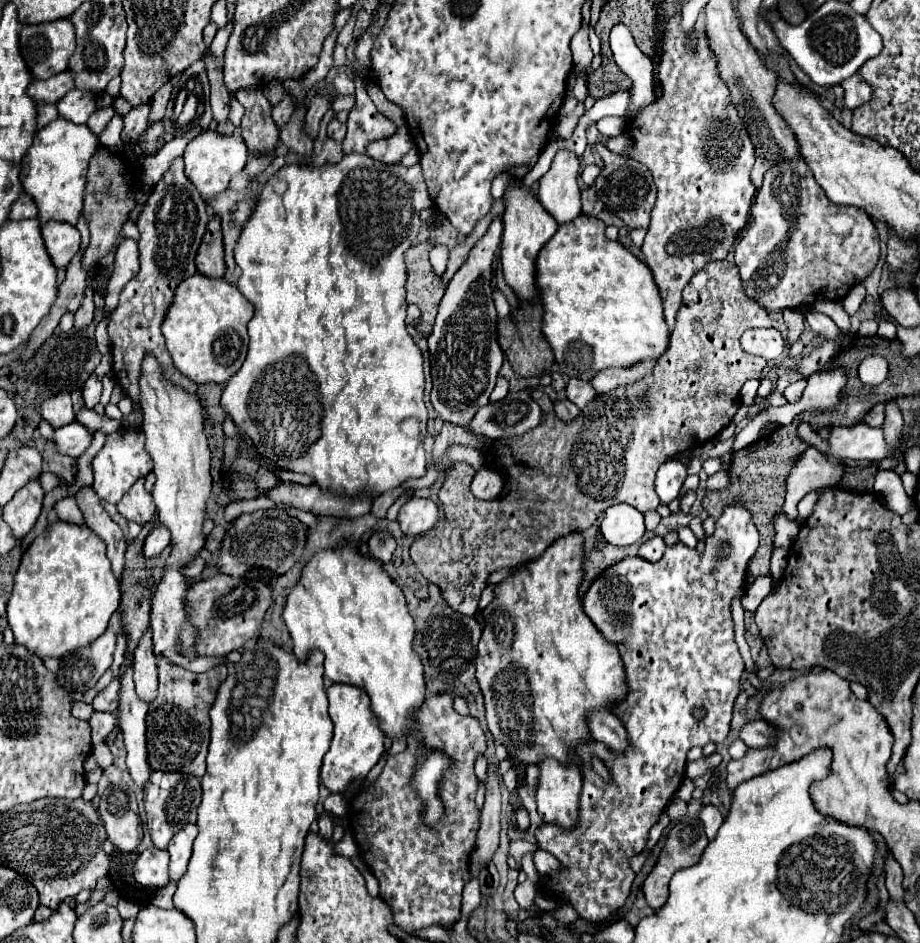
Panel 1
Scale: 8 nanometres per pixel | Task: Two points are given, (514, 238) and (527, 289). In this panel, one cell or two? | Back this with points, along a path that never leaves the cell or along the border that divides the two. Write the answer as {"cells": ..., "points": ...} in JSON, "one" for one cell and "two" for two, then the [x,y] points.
{"cells":"one","points":[[511,253]]}

